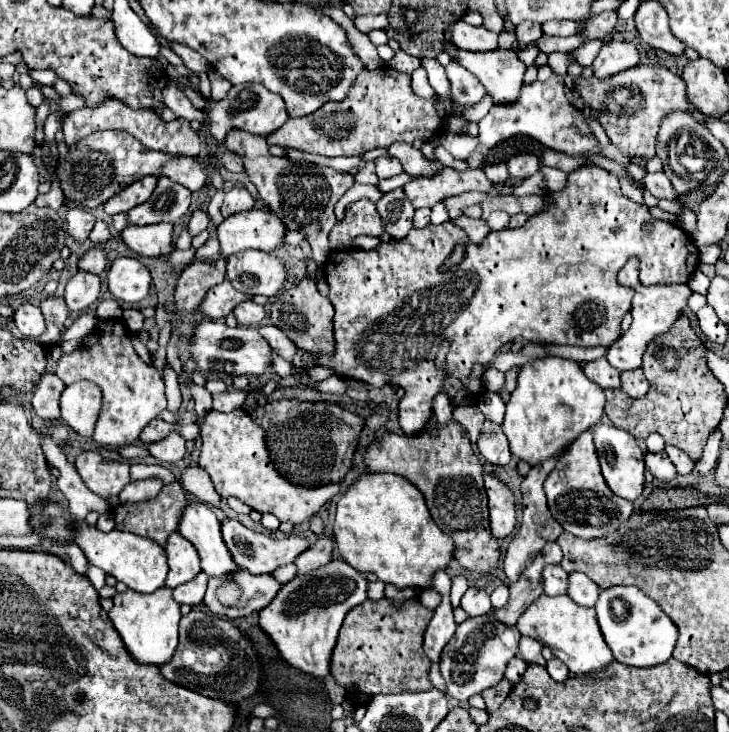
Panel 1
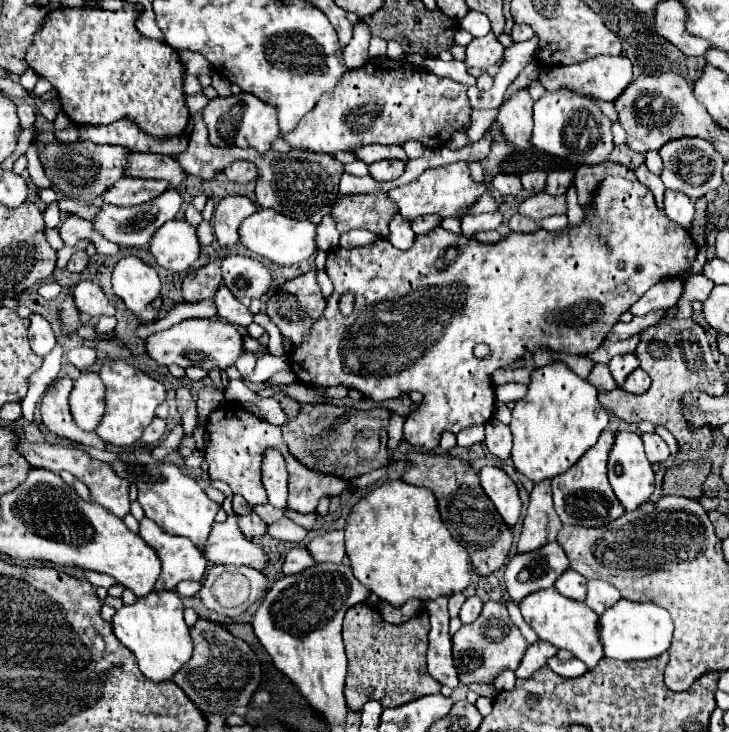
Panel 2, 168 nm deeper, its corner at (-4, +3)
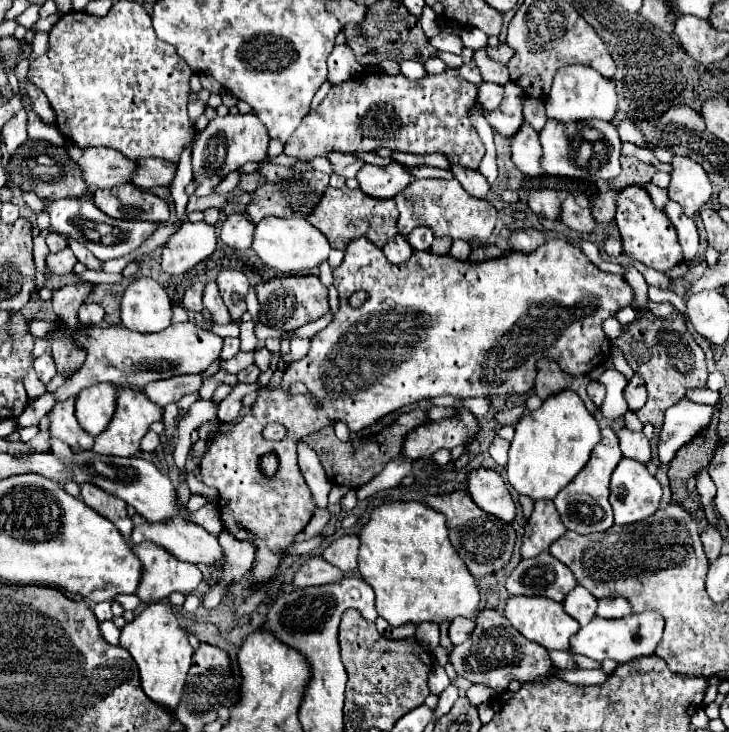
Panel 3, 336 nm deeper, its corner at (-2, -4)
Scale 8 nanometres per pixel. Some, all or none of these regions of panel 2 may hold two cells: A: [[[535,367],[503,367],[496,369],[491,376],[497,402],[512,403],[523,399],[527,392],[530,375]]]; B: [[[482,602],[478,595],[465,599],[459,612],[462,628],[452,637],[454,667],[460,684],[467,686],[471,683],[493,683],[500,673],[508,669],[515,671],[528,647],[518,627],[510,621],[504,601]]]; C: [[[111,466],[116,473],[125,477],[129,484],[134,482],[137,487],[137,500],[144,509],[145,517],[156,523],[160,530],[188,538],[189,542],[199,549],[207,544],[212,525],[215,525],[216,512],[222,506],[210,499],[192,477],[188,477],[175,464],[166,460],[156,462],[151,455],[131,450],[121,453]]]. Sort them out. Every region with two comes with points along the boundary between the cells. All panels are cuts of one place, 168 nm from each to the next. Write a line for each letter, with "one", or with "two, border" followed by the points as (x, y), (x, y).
A: two, border (526, 385), (523, 382), (508, 381), (494, 386)
B: two, border (484, 603), (475, 619), (463, 624)
C: one

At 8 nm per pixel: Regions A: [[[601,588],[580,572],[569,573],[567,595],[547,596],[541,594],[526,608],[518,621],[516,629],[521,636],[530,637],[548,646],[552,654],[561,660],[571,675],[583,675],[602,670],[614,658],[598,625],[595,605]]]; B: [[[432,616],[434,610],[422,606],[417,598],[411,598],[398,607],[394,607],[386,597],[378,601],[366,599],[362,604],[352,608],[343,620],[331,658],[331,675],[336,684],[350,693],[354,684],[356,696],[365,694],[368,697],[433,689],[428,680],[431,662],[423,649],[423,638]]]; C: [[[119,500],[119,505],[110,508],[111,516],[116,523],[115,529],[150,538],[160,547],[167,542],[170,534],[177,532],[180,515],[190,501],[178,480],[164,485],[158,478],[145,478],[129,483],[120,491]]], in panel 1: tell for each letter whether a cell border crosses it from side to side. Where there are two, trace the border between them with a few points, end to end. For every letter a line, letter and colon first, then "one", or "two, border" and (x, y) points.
A: two, border (566, 595), (580, 605), (594, 607)
B: one
C: two, border (164, 485), (153, 497), (143, 501), (120, 503)

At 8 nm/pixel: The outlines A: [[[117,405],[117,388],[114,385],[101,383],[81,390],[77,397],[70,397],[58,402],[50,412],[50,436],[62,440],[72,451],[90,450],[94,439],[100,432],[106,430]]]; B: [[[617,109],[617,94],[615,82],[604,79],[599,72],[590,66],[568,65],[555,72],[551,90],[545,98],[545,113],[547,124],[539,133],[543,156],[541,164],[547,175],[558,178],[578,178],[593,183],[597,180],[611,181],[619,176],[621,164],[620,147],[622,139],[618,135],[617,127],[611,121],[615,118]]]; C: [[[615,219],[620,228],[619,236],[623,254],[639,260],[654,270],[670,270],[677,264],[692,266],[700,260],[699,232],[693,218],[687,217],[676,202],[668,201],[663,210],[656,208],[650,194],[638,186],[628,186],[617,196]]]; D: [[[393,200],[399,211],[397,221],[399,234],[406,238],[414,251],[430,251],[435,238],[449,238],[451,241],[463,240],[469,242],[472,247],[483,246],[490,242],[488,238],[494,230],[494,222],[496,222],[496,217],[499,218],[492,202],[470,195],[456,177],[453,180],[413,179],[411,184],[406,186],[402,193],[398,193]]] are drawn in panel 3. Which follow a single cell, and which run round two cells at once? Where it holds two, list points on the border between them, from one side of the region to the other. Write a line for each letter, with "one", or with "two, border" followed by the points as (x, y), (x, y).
A: two, border (75, 397), (74, 415), (81, 426), (94, 437)
B: two, border (547, 119), (557, 120), (561, 124), (593, 118), (610, 121)
C: two, border (663, 210), (676, 231), (683, 262)
D: two, border (404, 236), (416, 226), (425, 226), (435, 237)

